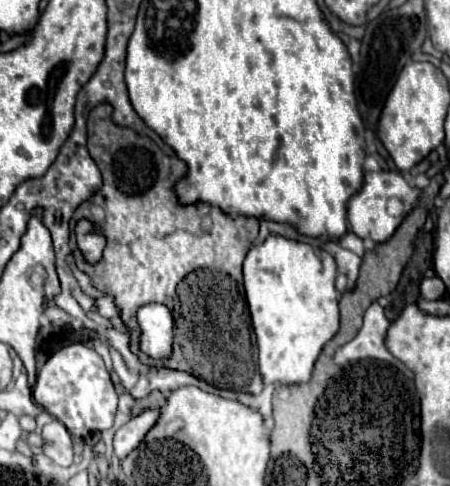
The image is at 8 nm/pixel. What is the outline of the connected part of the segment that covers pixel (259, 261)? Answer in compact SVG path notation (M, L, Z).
M272 235L248 251L244 259L244 291L256 333L258 371L264 385L298 385L310 381L322 347L338 331L338 295L334 287L336 273L336 261L326 251L284 239L280 235Z

